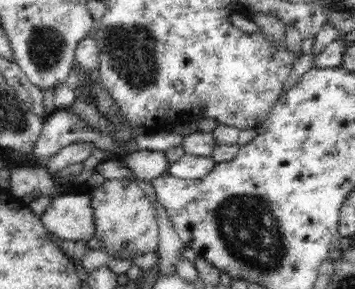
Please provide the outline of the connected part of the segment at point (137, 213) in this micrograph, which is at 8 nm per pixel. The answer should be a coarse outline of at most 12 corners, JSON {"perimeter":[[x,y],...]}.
{"perimeter":[[137,182],[90,191],[93,236],[113,258],[156,252],[157,209]]}

